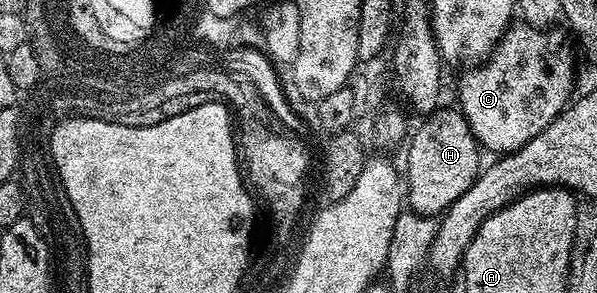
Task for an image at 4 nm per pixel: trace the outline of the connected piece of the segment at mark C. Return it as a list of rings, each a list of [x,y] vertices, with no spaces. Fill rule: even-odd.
[[[528,23],[512,24],[495,45],[491,56],[476,64],[459,81],[458,108],[468,121],[472,134],[484,150],[506,155],[536,137],[553,119],[568,108],[575,89],[575,53],[563,33],[551,33]]]

